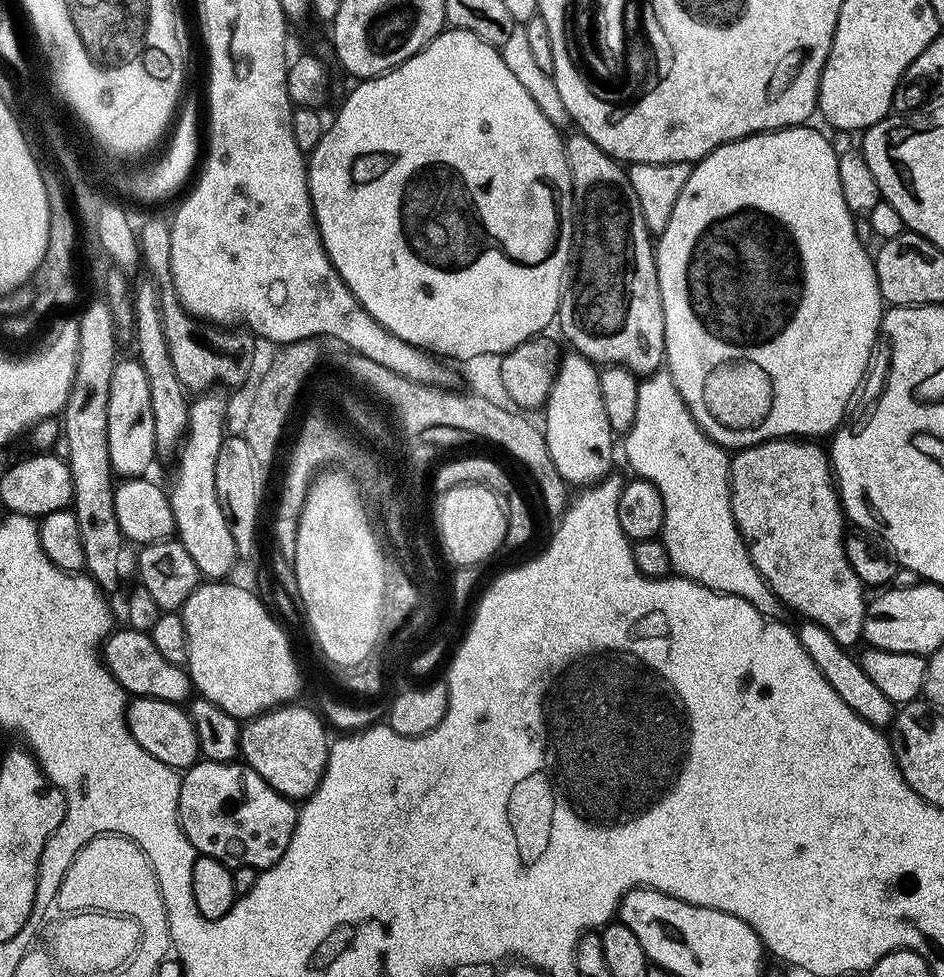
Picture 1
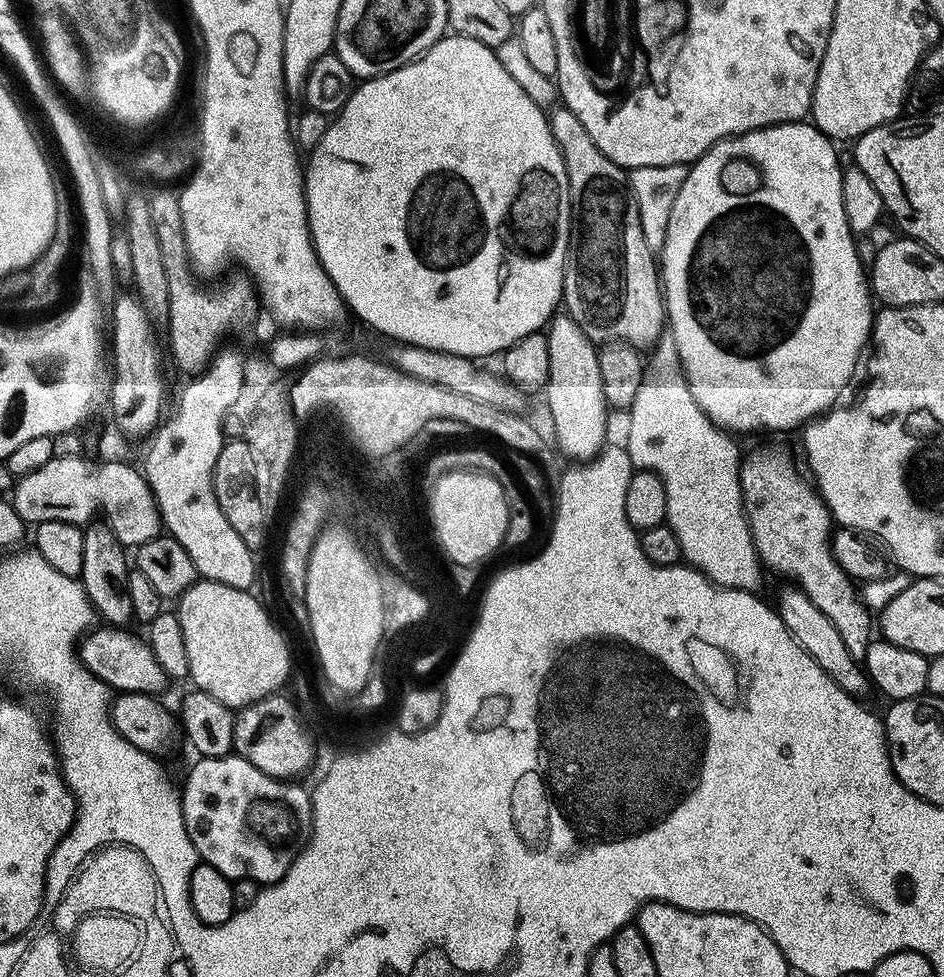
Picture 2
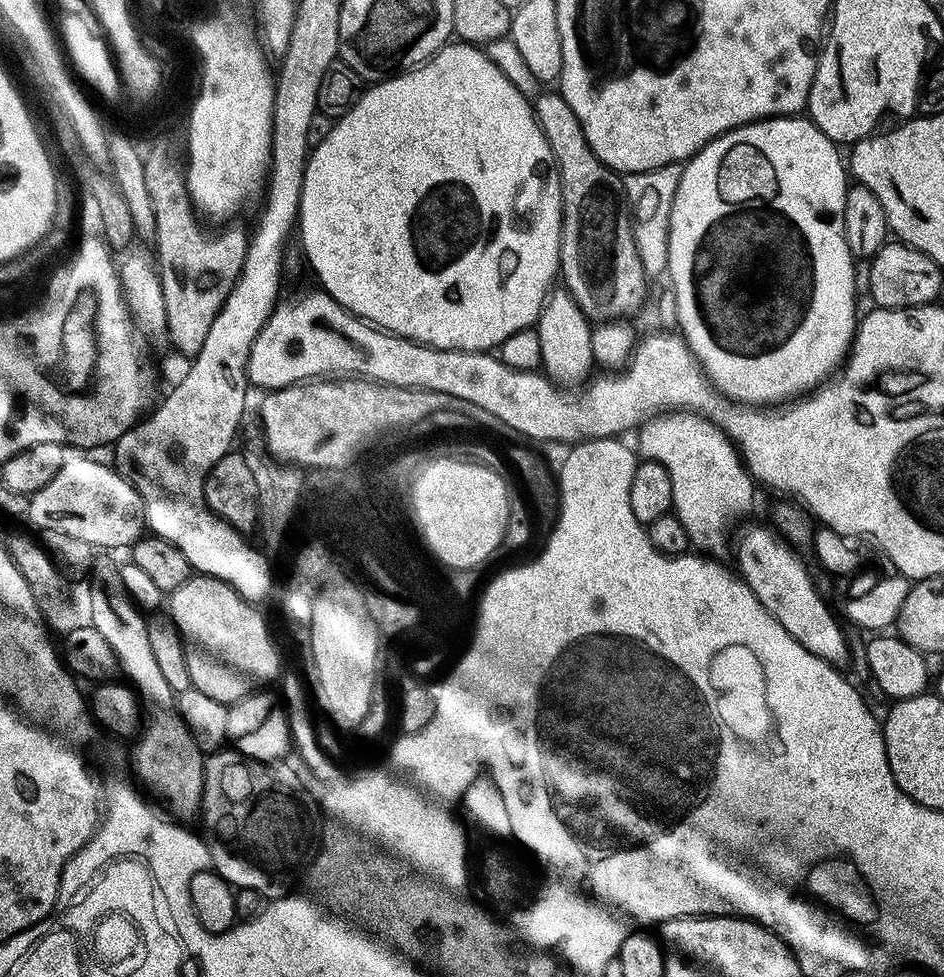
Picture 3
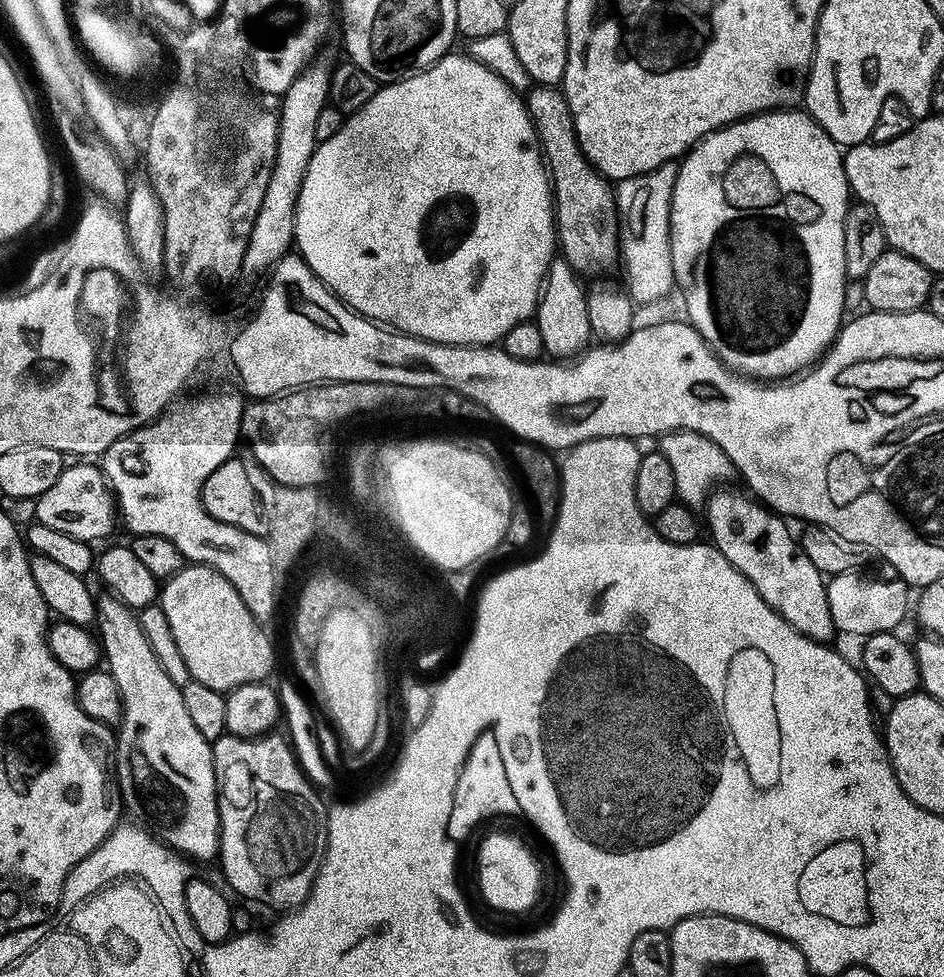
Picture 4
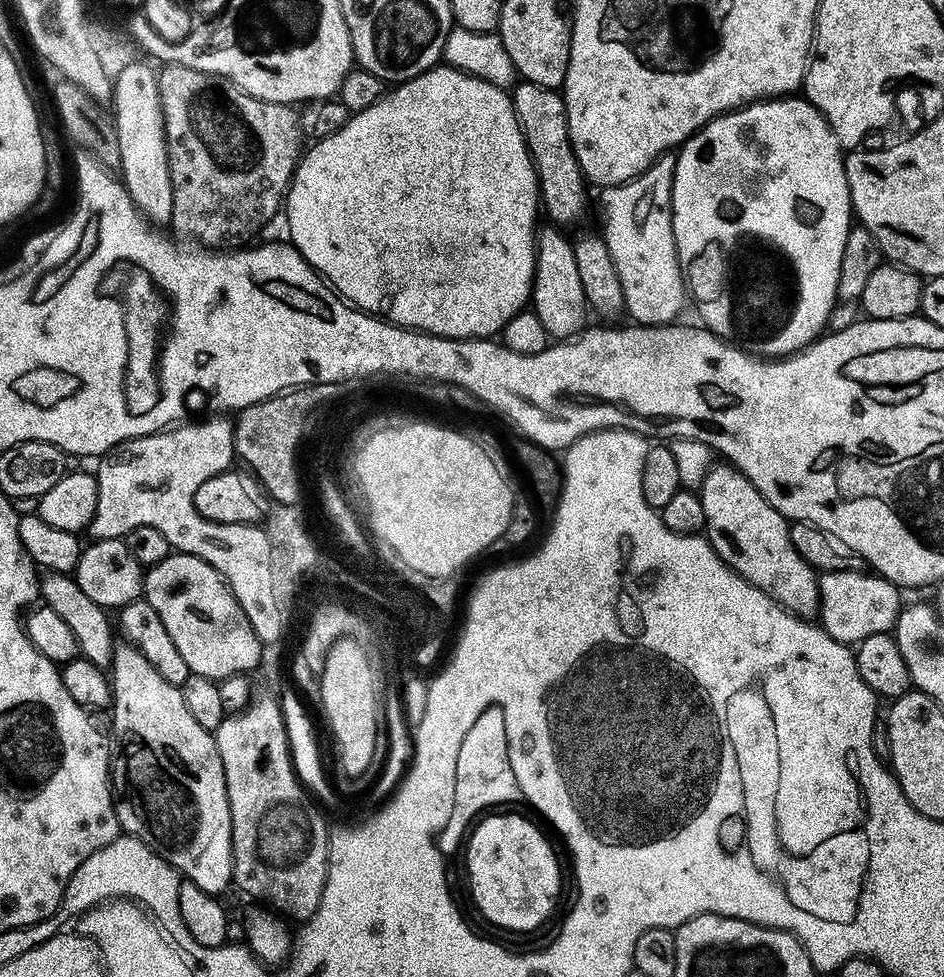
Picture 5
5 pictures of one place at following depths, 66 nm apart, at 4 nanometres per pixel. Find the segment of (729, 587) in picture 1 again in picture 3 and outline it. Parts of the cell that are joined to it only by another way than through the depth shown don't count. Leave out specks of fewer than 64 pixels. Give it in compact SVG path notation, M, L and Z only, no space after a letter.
M668 410L663 414L653 415L639 425L640 448L638 447L638 452L643 459L653 460L666 466L666 474L670 474L672 487L672 512L686 529L689 545L697 553L720 558L724 547L728 544L728 531L731 530L732 523L752 504L754 480L736 445L724 433L724 429L719 423L704 419L708 418L692 410Z

